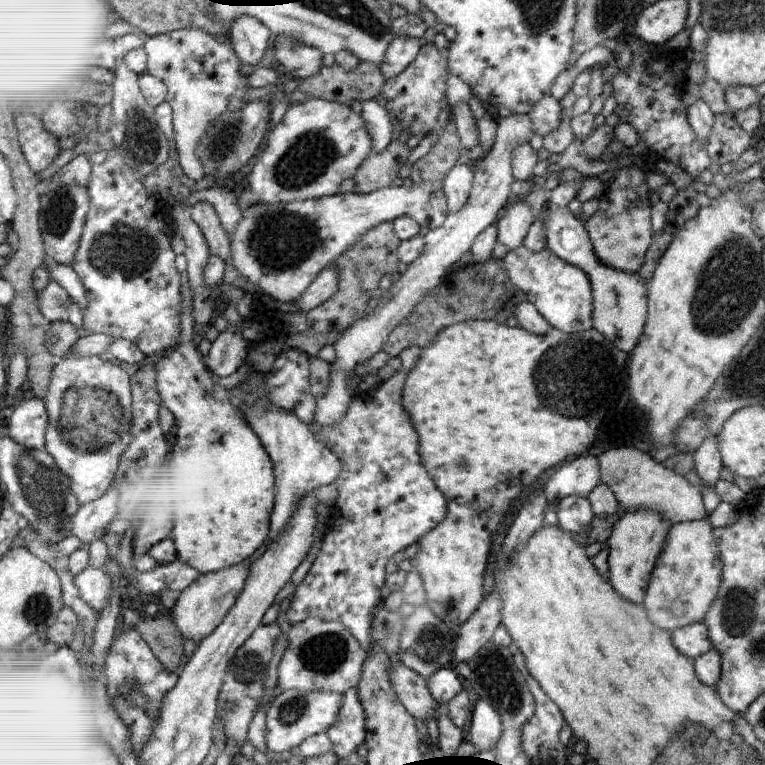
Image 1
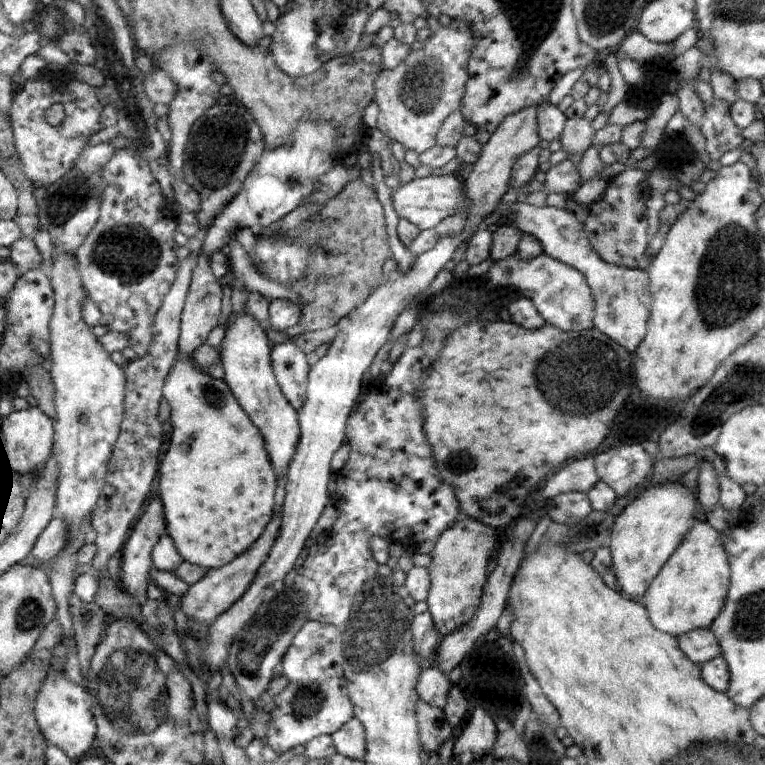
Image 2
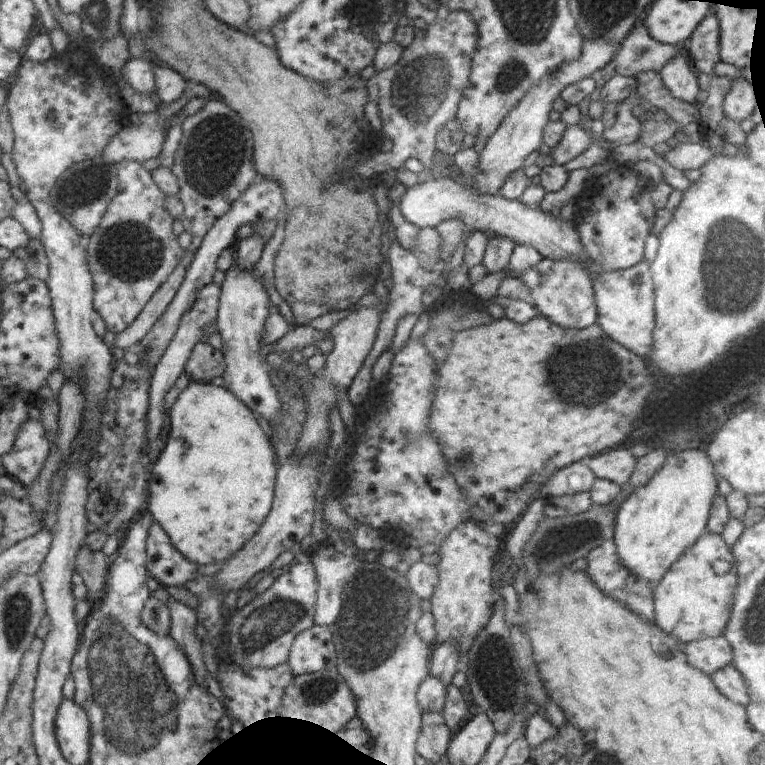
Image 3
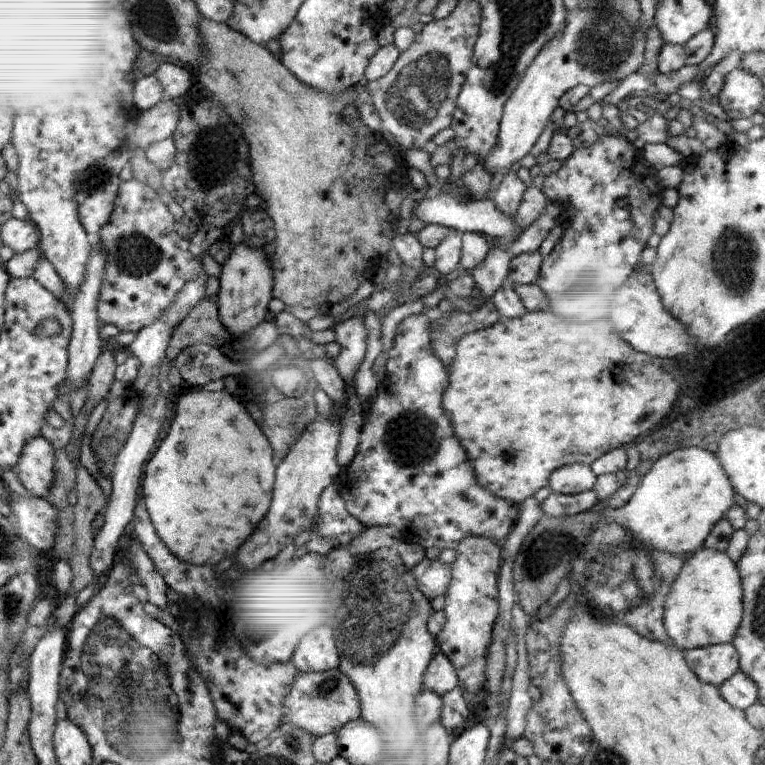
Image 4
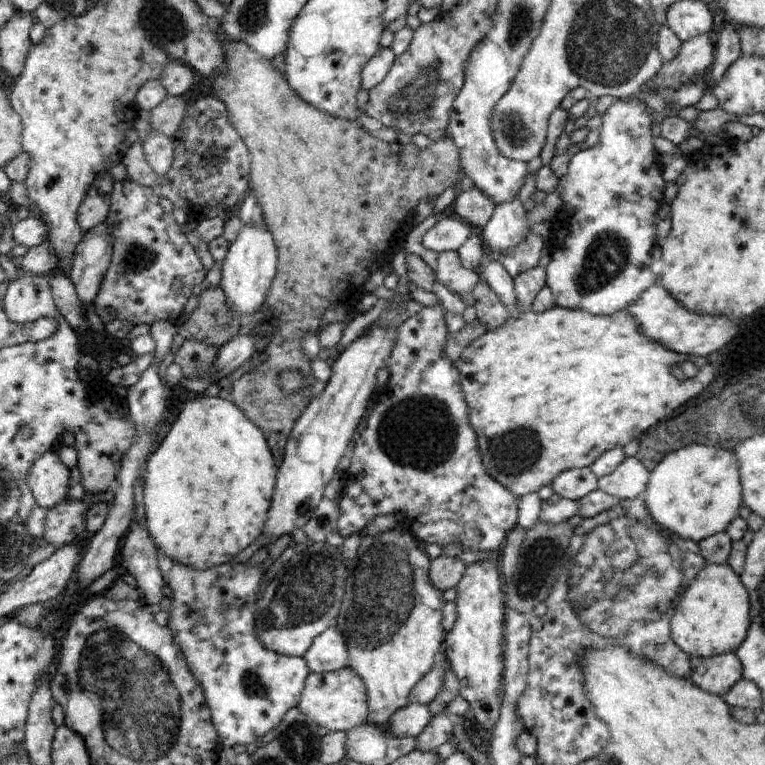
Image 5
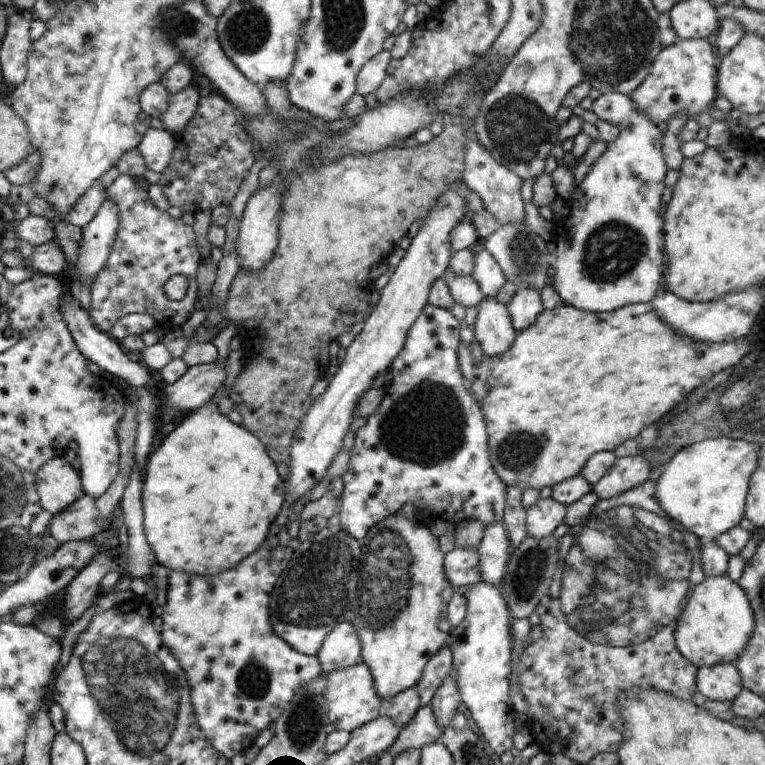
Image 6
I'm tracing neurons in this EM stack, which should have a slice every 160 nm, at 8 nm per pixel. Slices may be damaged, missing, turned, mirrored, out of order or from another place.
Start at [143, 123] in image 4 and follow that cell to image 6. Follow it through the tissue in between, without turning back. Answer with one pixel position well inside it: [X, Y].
[183, 106]

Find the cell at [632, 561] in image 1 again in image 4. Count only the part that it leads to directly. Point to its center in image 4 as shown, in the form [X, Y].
[683, 496]

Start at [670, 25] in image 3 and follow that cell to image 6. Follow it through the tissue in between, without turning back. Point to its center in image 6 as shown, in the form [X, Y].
[695, 18]

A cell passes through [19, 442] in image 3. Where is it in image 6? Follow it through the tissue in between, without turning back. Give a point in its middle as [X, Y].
[59, 484]

